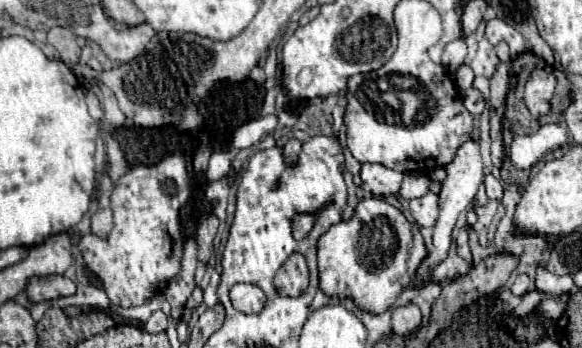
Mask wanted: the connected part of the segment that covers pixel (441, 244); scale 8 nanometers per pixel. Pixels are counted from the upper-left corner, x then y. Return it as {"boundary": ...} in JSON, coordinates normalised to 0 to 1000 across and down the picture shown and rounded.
{"boundary":[[[813,394],[806,405],[799,405],[799,417],[792,417],[778,451],[778,463],[765,480],[765,520],[758,532],[758,555],[754,555],[754,595],[758,595],[758,618],[747,641],[747,675],[744,675],[744,721],[737,721],[734,744],[723,756],[723,767],[716,773],[716,796],[727,802],[727,819],[734,819],[734,802],[737,802],[737,784],[741,773],[758,756],[765,739],[768,739],[768,721],[771,721],[771,704],[775,704],[775,664],[782,652],[782,635],[785,635],[785,618],[802,601],[802,589],[809,589],[809,578],[816,572],[820,560],[820,543],[823,532],[830,526],[830,503],[833,503],[833,480],[830,480],[830,463],[826,463],[826,434],[823,434],[823,405],[816,405]]]}

